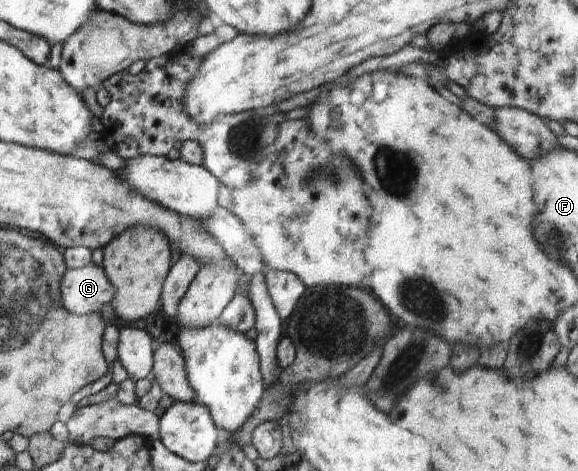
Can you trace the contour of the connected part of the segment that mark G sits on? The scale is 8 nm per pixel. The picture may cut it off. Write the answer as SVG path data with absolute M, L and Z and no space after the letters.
M91 263L81 268L69 268L62 282L63 303L75 314L99 311L114 299L115 287L110 283L103 266Z

